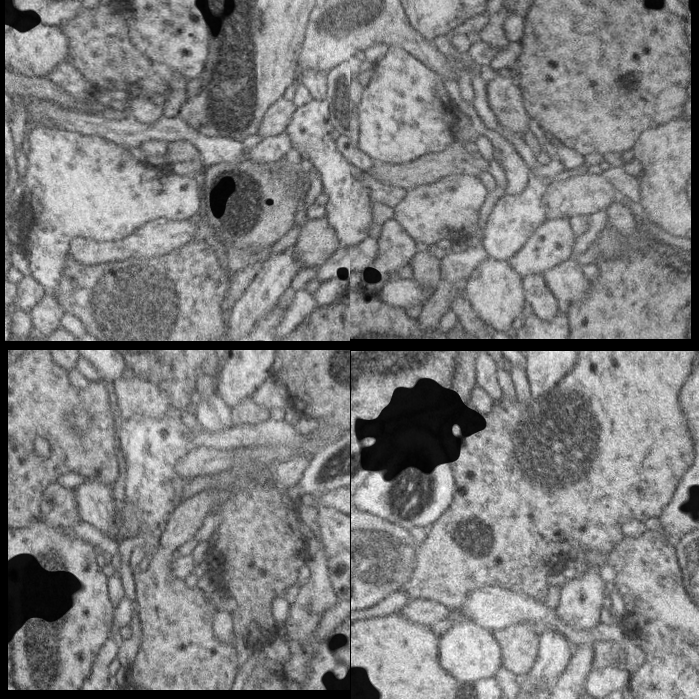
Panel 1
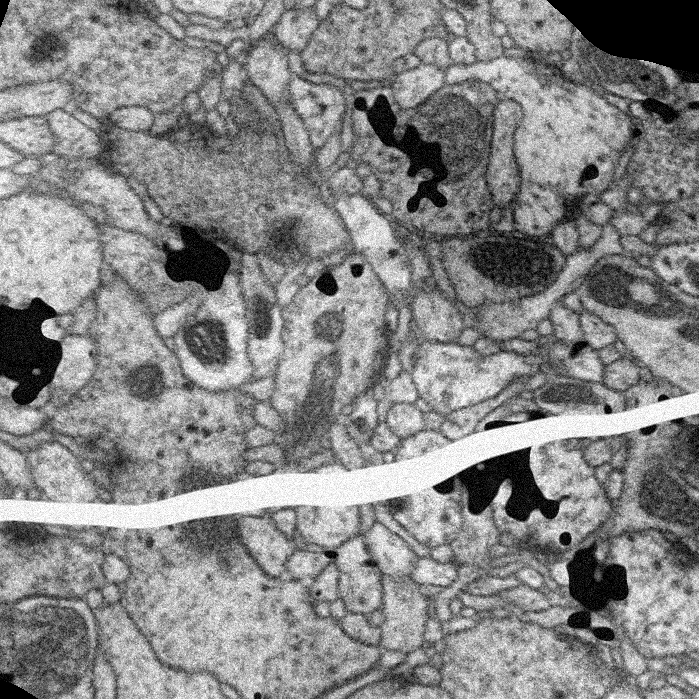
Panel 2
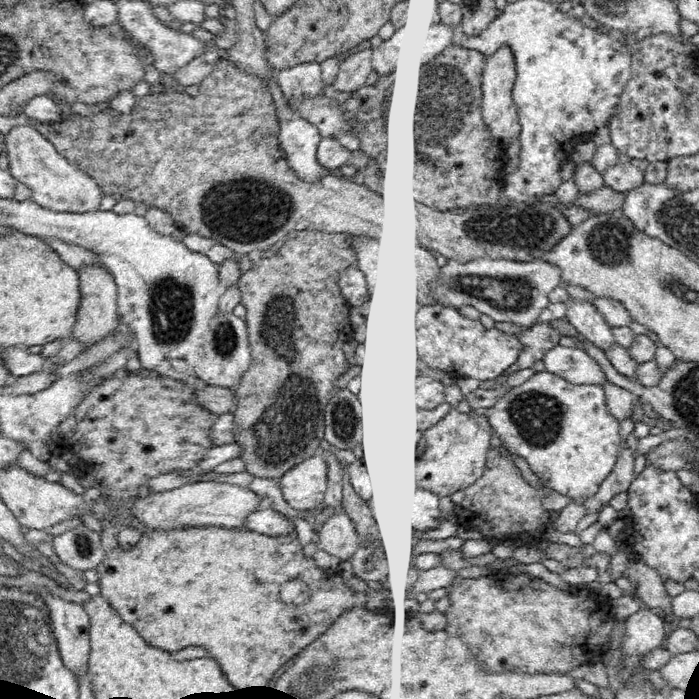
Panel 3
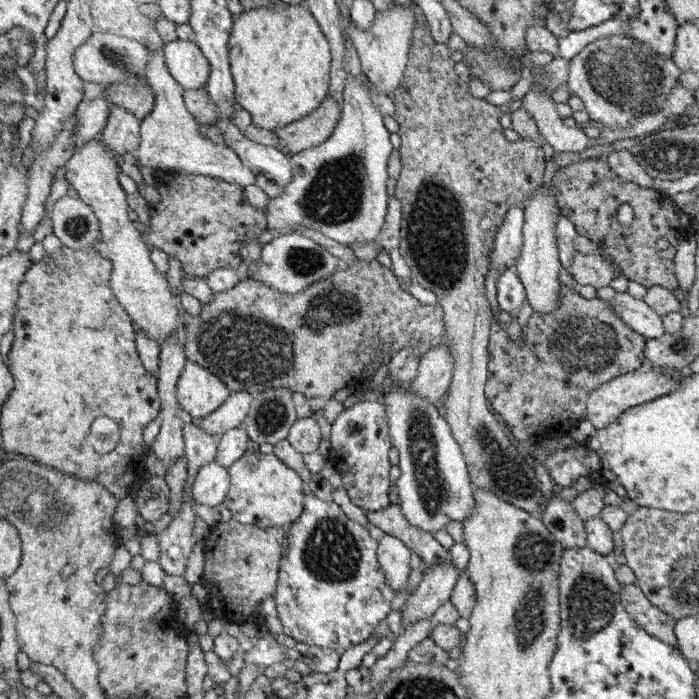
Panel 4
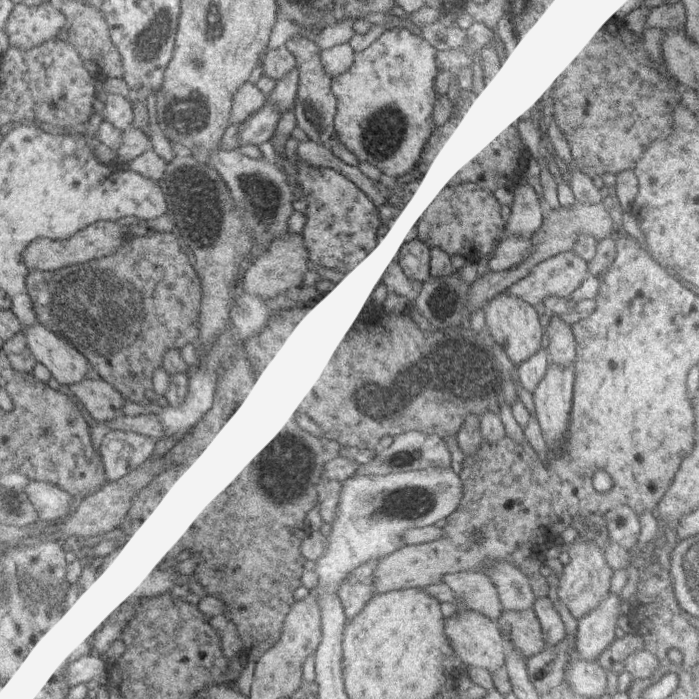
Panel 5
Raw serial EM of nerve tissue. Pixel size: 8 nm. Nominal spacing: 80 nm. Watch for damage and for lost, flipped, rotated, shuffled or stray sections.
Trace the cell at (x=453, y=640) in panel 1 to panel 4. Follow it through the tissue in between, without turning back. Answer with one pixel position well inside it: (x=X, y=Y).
(x=189, y=64)

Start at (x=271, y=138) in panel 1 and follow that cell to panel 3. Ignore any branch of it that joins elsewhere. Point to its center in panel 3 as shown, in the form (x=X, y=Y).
(x=583, y=316)

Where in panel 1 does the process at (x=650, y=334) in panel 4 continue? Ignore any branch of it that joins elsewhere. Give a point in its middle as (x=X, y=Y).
(x=108, y=362)

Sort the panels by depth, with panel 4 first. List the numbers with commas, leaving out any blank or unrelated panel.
4, 3, 5, 2, 1

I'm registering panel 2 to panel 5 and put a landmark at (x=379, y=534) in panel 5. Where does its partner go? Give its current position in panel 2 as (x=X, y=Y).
(x=182, y=289)

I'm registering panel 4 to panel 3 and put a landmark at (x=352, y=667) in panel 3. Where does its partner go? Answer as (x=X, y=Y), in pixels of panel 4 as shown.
(x=42, y=522)

